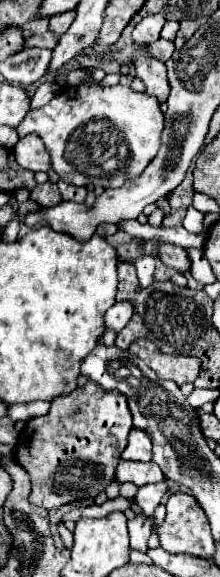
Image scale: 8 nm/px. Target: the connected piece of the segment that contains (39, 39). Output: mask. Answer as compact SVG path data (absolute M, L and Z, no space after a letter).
M53 31L35 33L31 39L25 39L25 47L45 47L45 49L53 49L55 45L57 45L57 35Z

